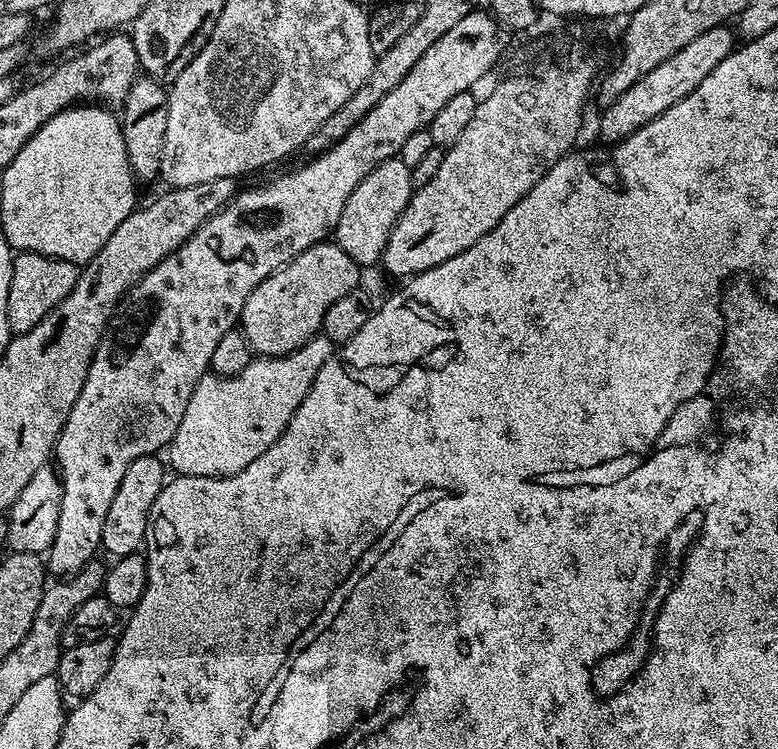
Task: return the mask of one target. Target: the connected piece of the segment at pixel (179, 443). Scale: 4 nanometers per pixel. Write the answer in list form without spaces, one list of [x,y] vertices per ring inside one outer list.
[[[321,334],[289,356],[253,359],[236,376],[217,378],[205,374],[194,394],[190,394],[186,414],[182,414],[182,422],[178,422],[178,430],[167,449],[171,471],[173,468],[173,473],[182,476],[233,476],[246,470],[258,454],[266,454],[278,442],[290,418],[294,418],[294,410],[310,394],[318,370],[326,366],[333,351],[332,340]]]

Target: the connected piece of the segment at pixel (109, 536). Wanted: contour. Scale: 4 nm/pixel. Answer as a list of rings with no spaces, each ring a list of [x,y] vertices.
[[[159,455],[134,458],[122,482],[118,482],[118,490],[114,494],[114,502],[110,502],[110,510],[106,514],[106,522],[102,522],[100,542],[103,551],[108,551],[112,558],[130,556],[141,551],[148,534],[150,510],[164,489],[166,483],[166,464]]]

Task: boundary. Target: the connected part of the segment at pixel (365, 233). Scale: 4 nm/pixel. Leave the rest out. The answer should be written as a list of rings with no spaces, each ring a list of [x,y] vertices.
[[[398,158],[382,162],[346,198],[346,206],[342,210],[342,218],[334,229],[335,243],[339,244],[354,262],[361,266],[381,263],[384,247],[388,244],[394,226],[406,206],[412,200],[412,170]]]

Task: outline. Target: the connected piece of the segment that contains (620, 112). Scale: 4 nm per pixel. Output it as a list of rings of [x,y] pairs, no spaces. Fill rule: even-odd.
[[[721,26],[714,30],[706,30],[706,34],[698,34],[690,46],[682,46],[678,54],[670,54],[666,62],[654,66],[650,74],[638,78],[630,90],[623,92],[617,100],[607,101],[603,106],[604,113],[600,116],[600,136],[608,143],[608,146],[615,146],[624,140],[627,136],[632,136],[642,126],[646,126],[654,118],[658,118],[670,106],[682,102],[686,94],[690,94],[722,62],[731,52],[734,51],[730,28]]]

